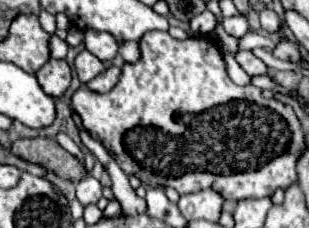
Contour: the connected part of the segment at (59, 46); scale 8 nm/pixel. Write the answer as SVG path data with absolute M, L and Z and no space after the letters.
M54 34L50 38L50 56L52 58L66 58L66 52L68 52L68 44Z

